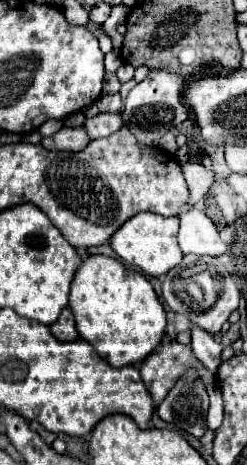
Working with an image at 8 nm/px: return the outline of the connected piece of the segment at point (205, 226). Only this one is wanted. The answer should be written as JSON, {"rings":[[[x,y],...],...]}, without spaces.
{"rings":[[[189,209],[179,217],[179,247],[181,251],[193,255],[225,255],[229,247],[221,241],[213,221],[199,209]]]}

